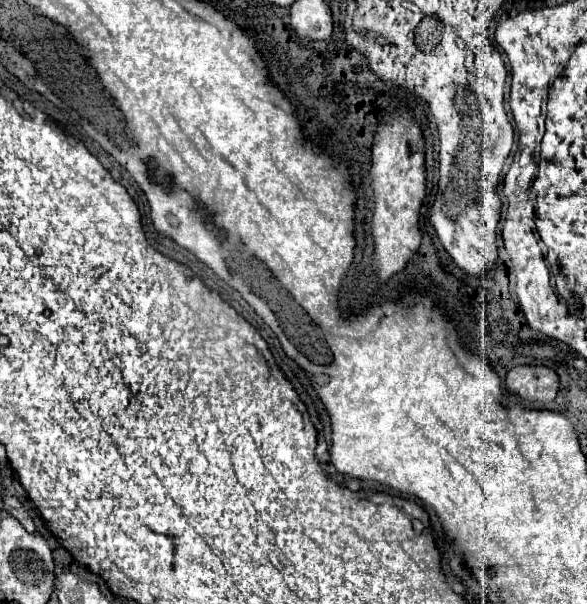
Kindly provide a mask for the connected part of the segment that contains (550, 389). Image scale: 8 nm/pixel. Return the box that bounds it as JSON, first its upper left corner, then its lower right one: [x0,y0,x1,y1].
[505,366,559,404]

